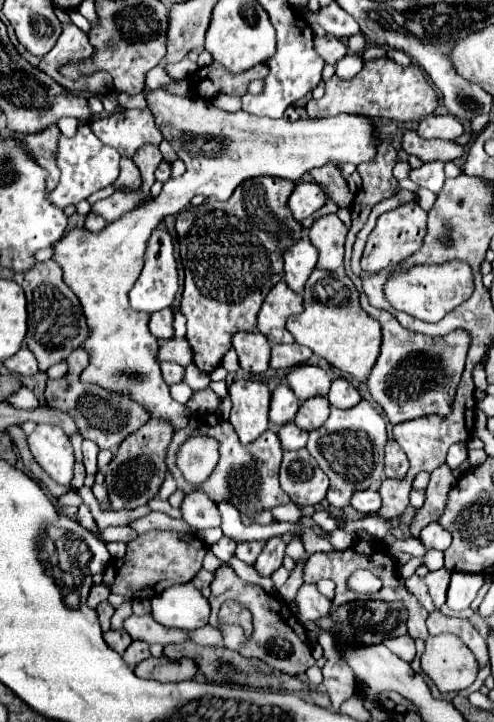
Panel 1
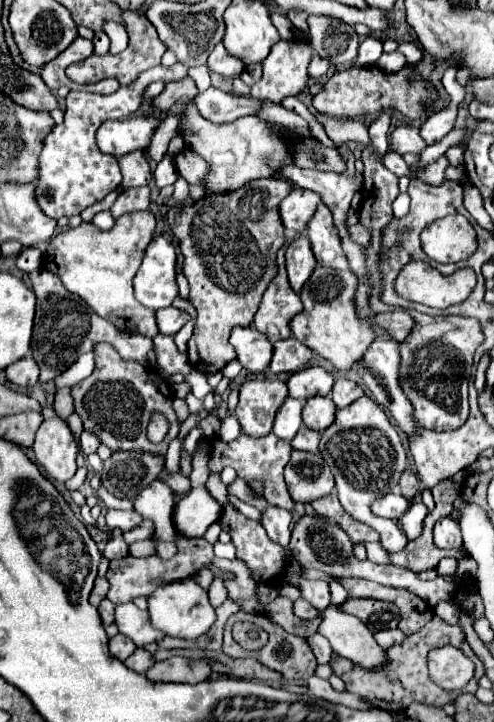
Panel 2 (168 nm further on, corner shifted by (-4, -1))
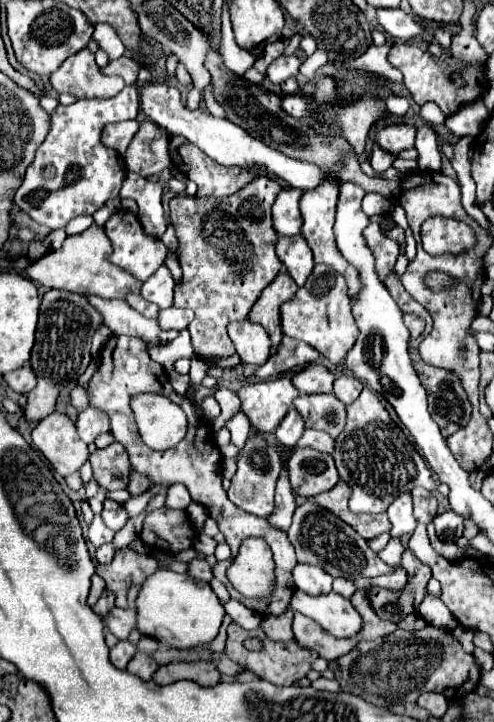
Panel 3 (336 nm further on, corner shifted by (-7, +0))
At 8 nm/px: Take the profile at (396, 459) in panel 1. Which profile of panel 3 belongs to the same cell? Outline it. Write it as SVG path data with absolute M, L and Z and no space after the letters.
M415 487L411 491L413 495L413 503L415 503L415 519L423 525L431 523L433 517L437 515L437 499L433 499L431 491L423 489L423 487Z

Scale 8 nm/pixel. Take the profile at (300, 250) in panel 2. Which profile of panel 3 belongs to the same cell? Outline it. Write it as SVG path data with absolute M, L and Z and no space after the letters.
M301 235L279 237L275 251L281 263L287 267L293 281L301 287L313 271L313 255L307 241Z

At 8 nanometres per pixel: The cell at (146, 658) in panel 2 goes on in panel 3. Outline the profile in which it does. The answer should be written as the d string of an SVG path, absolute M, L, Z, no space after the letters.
M135 653L133 661L127 665L127 671L133 673L133 675L137 675L137 677L143 679L143 681L151 681L153 673L157 671L157 667L159 667L159 665L157 665L149 655L145 655L145 653Z

